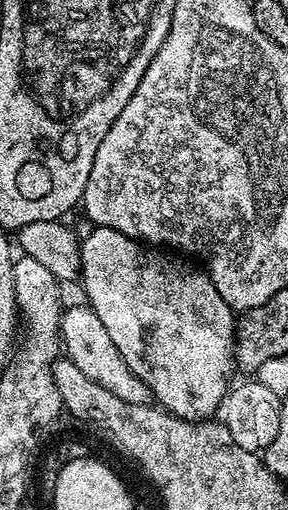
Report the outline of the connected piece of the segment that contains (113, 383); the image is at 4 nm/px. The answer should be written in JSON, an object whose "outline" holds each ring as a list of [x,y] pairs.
{"outline":[[[90,306],[68,307],[64,311],[61,321],[61,348],[66,359],[75,363],[77,370],[81,370],[85,378],[93,378],[97,386],[105,386],[109,394],[117,394],[117,398],[134,404],[152,403],[153,397],[145,382],[141,382],[141,378],[137,378],[137,374],[133,374],[133,370],[125,366],[121,358],[121,350],[113,346],[113,338],[109,338],[109,330],[105,330],[101,318],[97,318],[97,314]]]}

